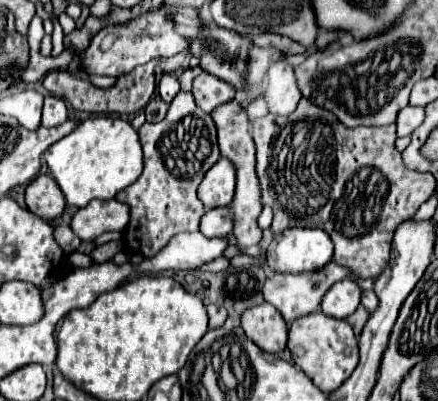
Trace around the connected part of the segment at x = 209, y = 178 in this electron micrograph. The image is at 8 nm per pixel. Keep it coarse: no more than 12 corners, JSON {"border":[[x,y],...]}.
{"border":[[219,159],[199,185],[207,209],[233,201],[237,171]]}

